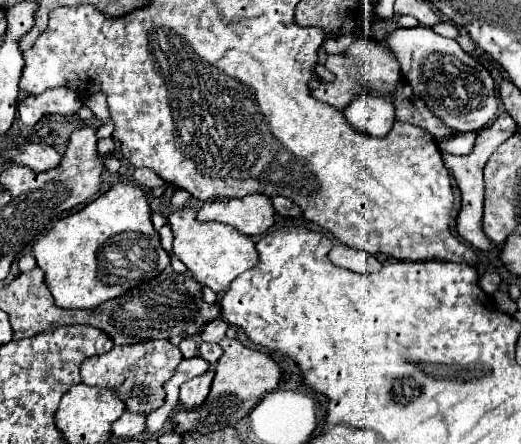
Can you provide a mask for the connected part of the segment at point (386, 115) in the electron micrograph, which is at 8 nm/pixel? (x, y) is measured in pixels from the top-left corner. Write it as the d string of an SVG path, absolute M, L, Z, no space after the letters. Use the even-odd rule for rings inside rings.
M365 92L343 110L343 116L353 130L373 138L383 138L393 128L395 106L385 96Z

